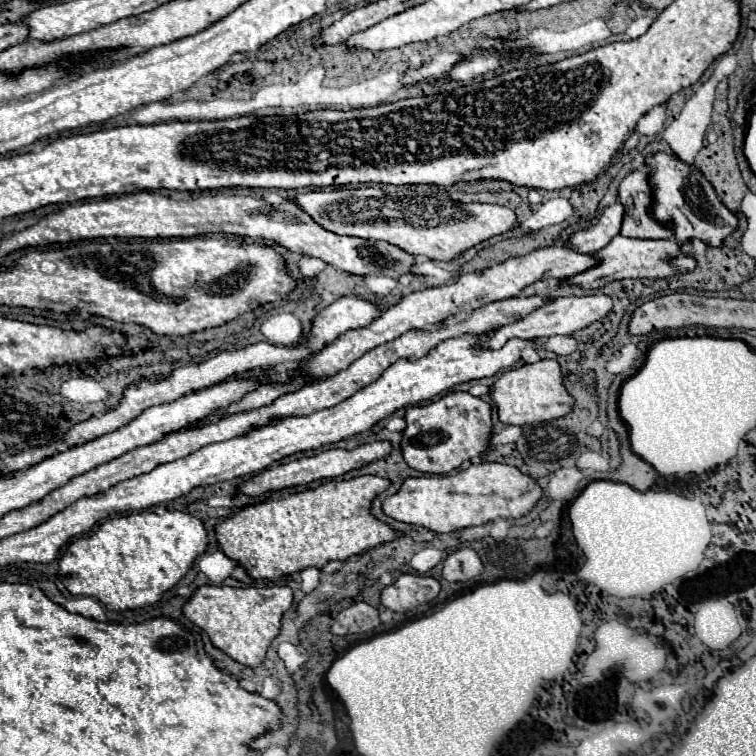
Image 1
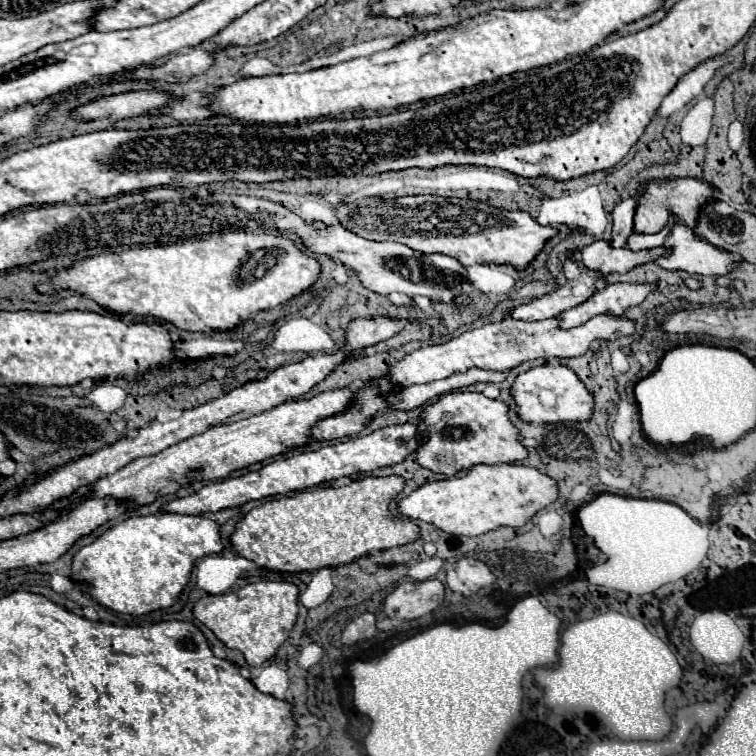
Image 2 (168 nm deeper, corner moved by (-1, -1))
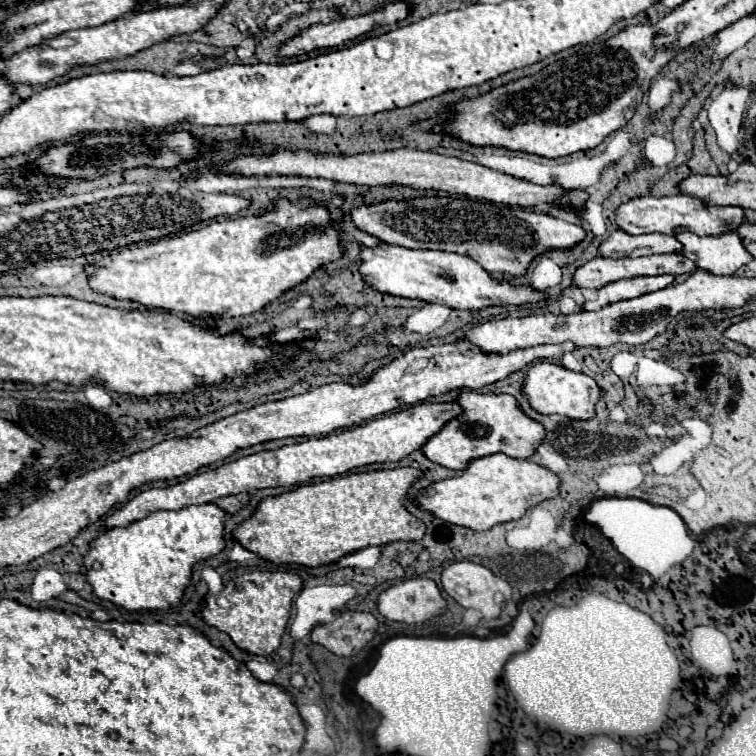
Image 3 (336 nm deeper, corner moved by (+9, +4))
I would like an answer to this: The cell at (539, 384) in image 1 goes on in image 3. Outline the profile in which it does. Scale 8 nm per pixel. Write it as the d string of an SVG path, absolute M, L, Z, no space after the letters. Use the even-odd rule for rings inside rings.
M536 362L528 368L522 384L522 392L528 398L530 406L540 412L540 414L560 414L566 418L576 418L576 420L588 420L594 416L594 404L600 400L602 390L598 384L582 374L582 372L572 372L560 364L552 362Z

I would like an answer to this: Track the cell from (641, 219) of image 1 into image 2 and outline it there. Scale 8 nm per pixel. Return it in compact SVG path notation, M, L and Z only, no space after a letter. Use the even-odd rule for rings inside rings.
M674 179L674 181L650 181L644 187L644 195L638 199L638 215L634 217L634 227L638 233L654 233L666 227L670 213L678 215L678 221L686 227L696 227L700 221L700 209L716 203L716 187L704 179Z

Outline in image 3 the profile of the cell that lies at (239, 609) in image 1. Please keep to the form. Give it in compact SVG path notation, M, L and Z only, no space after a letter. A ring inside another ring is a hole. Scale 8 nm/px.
M246 572L232 582L228 582L218 594L208 594L198 610L198 616L208 624L218 628L220 632L226 632L234 644L248 652L258 656L272 654L282 640L282 634L286 630L292 598L300 592L302 578L298 574L290 572Z

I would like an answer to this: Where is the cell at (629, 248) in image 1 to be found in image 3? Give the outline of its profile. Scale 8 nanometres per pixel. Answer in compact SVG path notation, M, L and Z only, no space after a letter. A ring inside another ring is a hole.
M688 230L678 232L676 240L682 244L680 254L694 262L696 268L712 274L734 274L740 266L748 264L752 256L744 250L738 234L696 236Z

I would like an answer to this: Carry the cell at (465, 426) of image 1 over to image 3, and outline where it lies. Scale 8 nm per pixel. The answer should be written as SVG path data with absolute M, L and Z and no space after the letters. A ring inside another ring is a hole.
M462 390L456 402L460 404L462 414L446 422L444 428L422 446L424 456L444 468L464 470L470 460L498 452L510 458L528 458L544 438L544 426L524 416L516 398L510 394L480 394Z

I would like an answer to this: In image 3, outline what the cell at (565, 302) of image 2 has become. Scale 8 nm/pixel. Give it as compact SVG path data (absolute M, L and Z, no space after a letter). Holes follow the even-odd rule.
M660 254L640 258L594 258L576 268L572 274L572 286L576 288L602 288L610 282L634 276L658 276L658 274L682 274L694 270L694 264L682 254Z

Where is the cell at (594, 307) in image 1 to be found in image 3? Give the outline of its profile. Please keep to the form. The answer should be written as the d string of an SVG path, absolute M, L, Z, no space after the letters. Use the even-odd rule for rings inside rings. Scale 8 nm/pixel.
M668 274L616 280L616 282L610 282L608 286L602 286L596 292L594 300L584 302L582 310L584 312L594 312L594 310L600 310L600 308L604 308L612 302L618 302L618 300L628 300L628 298L636 298L636 296L642 296L642 294L648 294L648 292L654 292L654 290L662 290L672 280L674 280L674 276L668 276Z

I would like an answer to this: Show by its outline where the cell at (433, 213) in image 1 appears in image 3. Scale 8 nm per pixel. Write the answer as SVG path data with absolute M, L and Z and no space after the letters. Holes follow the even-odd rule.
M420 196L410 200L360 204L350 210L350 218L360 230L382 242L464 254L476 260L486 272L502 272L510 276L522 276L534 256L552 248L570 248L586 234L576 222L536 214L528 208L498 206L456 196Z

